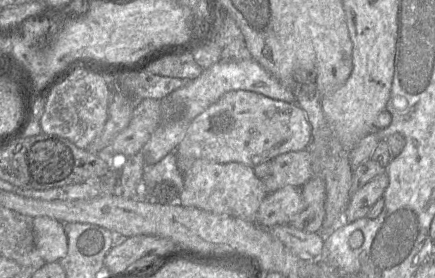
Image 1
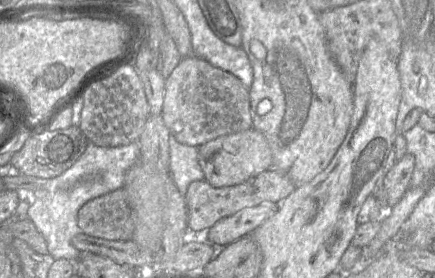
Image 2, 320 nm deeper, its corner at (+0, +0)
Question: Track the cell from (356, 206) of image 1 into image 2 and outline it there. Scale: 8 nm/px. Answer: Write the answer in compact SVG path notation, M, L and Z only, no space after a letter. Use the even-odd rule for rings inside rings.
M406 153L387 173L384 180L384 188L388 208L392 208L396 205L410 187L410 179L414 166L414 156Z

